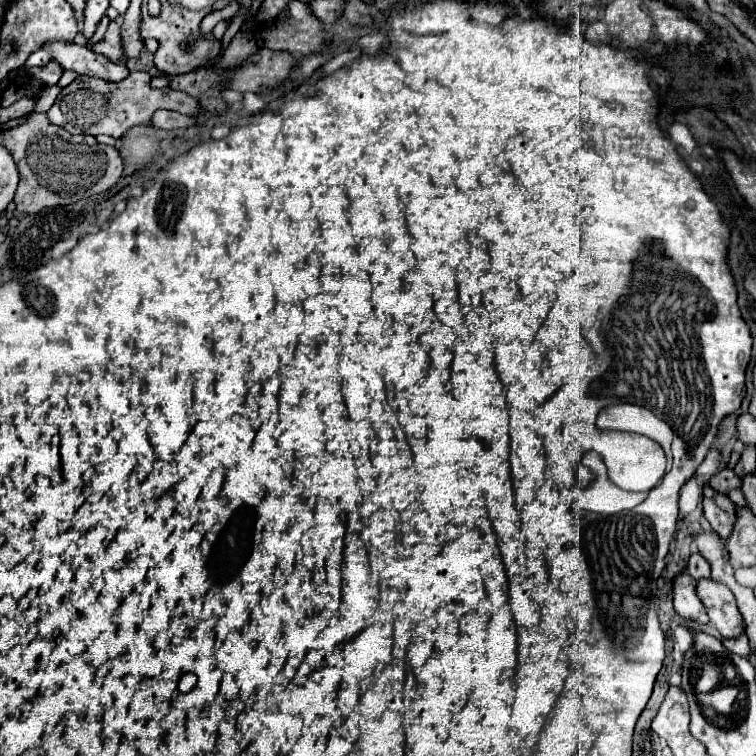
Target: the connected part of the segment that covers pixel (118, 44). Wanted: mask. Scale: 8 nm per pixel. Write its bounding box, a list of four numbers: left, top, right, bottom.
[90,21,126,63]

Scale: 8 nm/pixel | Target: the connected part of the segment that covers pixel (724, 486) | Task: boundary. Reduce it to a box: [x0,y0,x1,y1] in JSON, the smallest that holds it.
[710,469,740,493]

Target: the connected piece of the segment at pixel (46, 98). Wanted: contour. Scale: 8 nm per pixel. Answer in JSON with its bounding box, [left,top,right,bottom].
[34,85,60,113]

